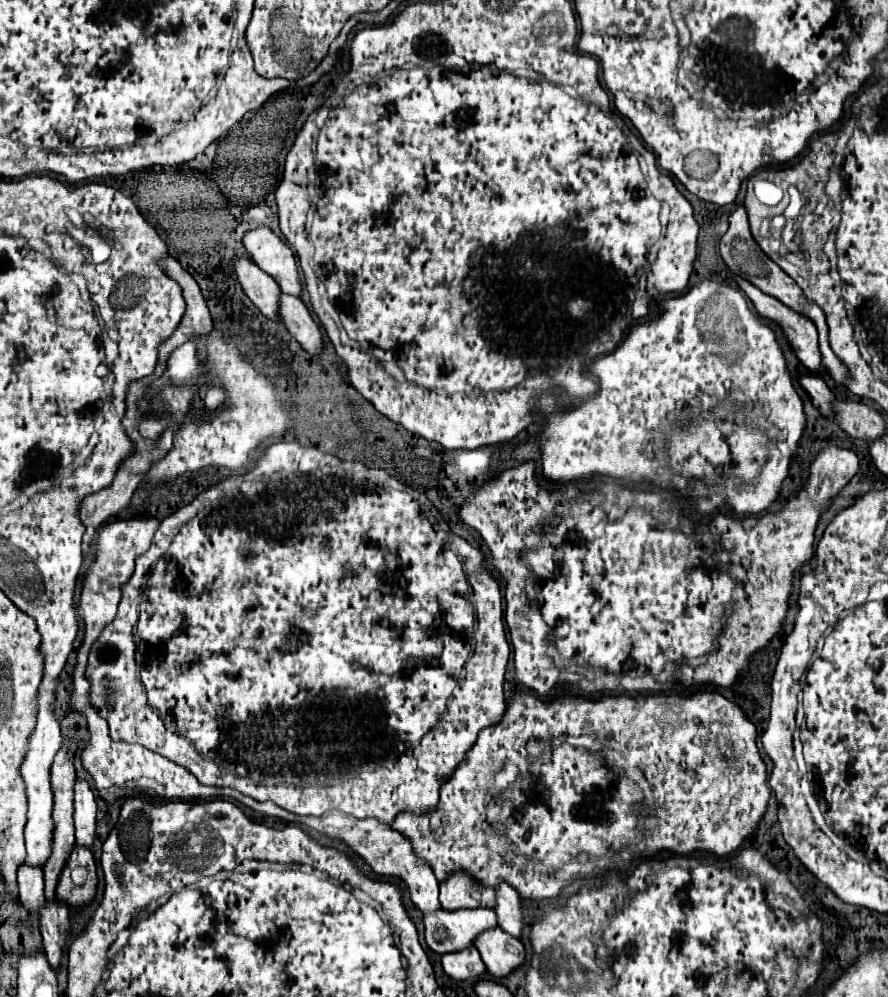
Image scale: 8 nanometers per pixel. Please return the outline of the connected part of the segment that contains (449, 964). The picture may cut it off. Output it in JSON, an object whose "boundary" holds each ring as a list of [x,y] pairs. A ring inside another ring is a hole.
{"boundary":[[[472,945],[466,947],[464,951],[442,955],[442,967],[452,979],[458,979],[458,981],[478,979],[480,975],[486,973],[486,967],[478,955],[478,949]]]}

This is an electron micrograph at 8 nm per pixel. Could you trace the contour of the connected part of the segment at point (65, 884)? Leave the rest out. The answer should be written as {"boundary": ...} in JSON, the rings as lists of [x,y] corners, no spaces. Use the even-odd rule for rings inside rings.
{"boundary":[[[74,845],[58,877],[56,895],[62,895],[62,899],[66,899],[72,907],[80,907],[94,899],[96,883],[98,879],[92,851],[88,847]]]}

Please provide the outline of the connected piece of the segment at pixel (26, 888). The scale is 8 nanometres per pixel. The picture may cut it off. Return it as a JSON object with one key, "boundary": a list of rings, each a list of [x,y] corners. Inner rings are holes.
{"boundary":[[[22,863],[18,867],[18,889],[20,889],[20,901],[22,905],[38,913],[38,903],[42,903],[44,897],[44,873],[40,867],[30,867],[28,863]]]}

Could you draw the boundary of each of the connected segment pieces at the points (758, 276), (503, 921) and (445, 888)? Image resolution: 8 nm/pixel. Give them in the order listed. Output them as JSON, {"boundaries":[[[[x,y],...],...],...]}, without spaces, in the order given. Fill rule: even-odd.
{"boundaries":[[[[738,207],[738,209],[730,215],[728,221],[730,221],[730,227],[728,227],[728,231],[722,235],[722,239],[720,239],[720,255],[722,255],[724,263],[726,263],[736,275],[740,275],[740,277],[748,279],[750,283],[754,283],[760,291],[764,291],[764,293],[776,297],[776,299],[782,301],[786,307],[790,307],[790,309],[798,311],[800,315],[812,319],[814,325],[816,325],[816,329],[818,329],[818,335],[820,335],[818,343],[820,343],[820,353],[822,353],[822,365],[826,367],[826,371],[832,375],[832,379],[834,379],[836,383],[844,383],[844,379],[846,379],[846,367],[844,367],[842,361],[832,353],[832,349],[830,349],[830,345],[828,345],[828,327],[826,327],[826,317],[824,317],[822,309],[820,309],[816,303],[808,301],[808,299],[804,297],[802,289],[796,285],[796,281],[794,281],[790,275],[786,275],[786,273],[784,273],[770,257],[766,257],[764,251],[758,247],[758,243],[754,241],[752,233],[750,233],[746,207]]],[[[498,883],[494,913],[496,913],[498,925],[514,937],[520,937],[520,931],[522,931],[522,911],[518,903],[520,903],[518,891],[508,883]]],[[[454,871],[448,879],[440,883],[440,905],[446,911],[464,909],[464,907],[478,907],[482,901],[470,897],[470,885],[474,879],[466,871]]]]}

